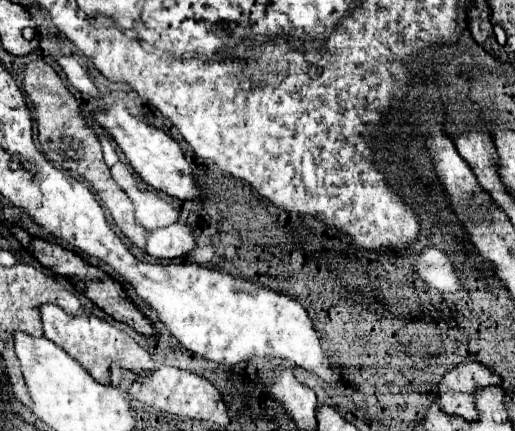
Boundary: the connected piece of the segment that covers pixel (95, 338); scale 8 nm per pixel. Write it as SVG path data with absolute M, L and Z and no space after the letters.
M42 304L40 314L42 314L44 336L48 340L56 342L62 350L66 350L72 358L76 358L96 380L100 380L104 384L108 382L112 362L120 362L124 368L128 368L136 374L152 372L156 368L152 356L132 336L128 336L126 332L108 324L106 320L100 320L98 316L92 316L92 314L70 316L56 304Z

